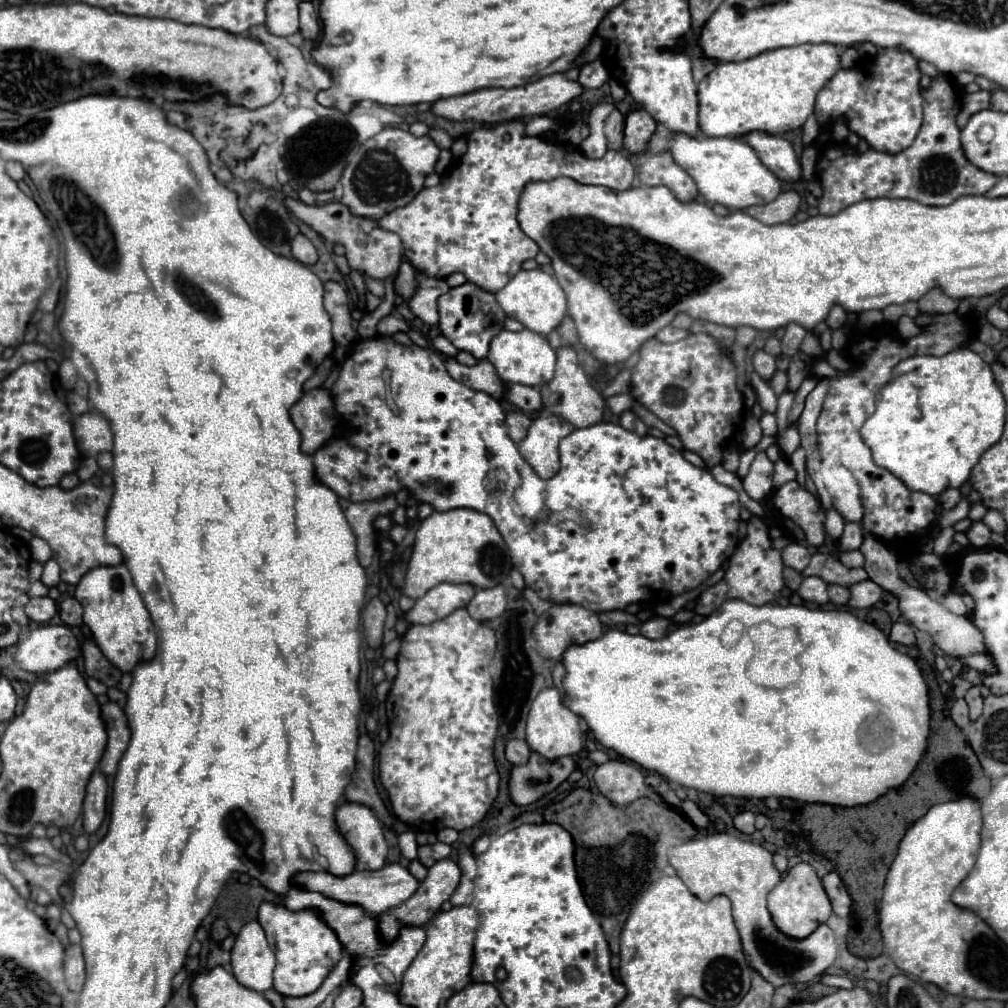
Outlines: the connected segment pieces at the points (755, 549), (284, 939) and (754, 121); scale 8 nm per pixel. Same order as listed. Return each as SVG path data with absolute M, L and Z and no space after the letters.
M752 517L748 521L746 537L740 541L736 553L730 557L728 571L726 571L724 579L700 595L694 611L698 615L710 615L726 599L742 599L742 601L746 601L750 605L776 603L780 593L782 593L782 587L784 587L782 571L784 571L782 555L780 555L778 549L772 547L772 539L768 535L768 527L764 525L764 521L760 517Z
M262 903L258 909L258 923L264 927L268 943L276 953L278 965L274 969L274 989L280 995L304 997L314 993L332 971L332 965L340 961L342 945L314 909L294 913L284 905Z
M836 45L782 47L740 63L718 63L697 84L700 129L708 137L742 137L750 131L778 135L798 129L812 115L816 93L840 67Z

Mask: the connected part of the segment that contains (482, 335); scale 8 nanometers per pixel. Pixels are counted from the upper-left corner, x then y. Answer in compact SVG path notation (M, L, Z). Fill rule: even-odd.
M466 281L458 287L452 287L448 293L440 295L438 313L440 313L440 321L438 321L440 333L456 349L470 353L476 359L486 359L492 337L496 337L504 329L504 321L506 321L506 313L498 305L496 295L492 291L478 287L472 281Z

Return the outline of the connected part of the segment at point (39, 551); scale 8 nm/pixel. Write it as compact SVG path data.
M34 537L30 541L30 549L32 549L32 559L40 561L40 563L44 563L44 555L52 555L50 545L44 539L40 539L40 537Z

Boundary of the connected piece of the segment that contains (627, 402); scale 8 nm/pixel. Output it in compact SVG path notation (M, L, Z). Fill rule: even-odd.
M614 395L614 397L608 397L606 403L608 403L608 407L610 407L616 415L620 415L622 411L632 409L634 399L632 399L632 395Z

